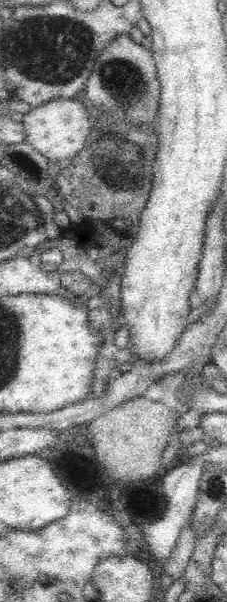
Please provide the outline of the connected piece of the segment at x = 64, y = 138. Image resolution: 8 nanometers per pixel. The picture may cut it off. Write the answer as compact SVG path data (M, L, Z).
M60 98L32 108L25 114L23 123L26 142L52 163L66 162L80 153L92 129L90 113L84 109L84 101L74 101L74 99Z

